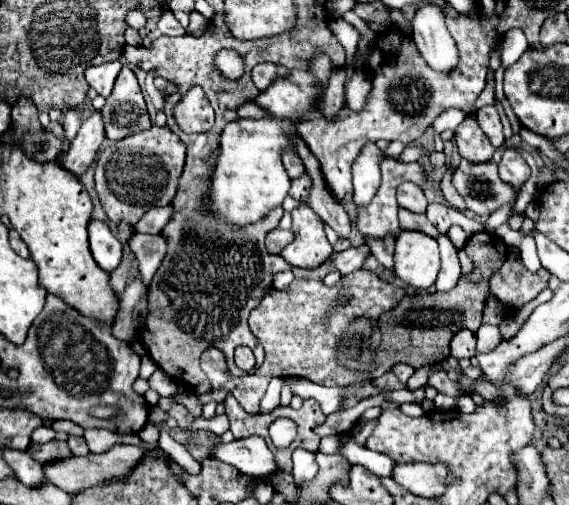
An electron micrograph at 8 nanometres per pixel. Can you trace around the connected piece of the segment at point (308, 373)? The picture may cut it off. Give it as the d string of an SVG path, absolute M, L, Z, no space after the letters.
M365 269L343 275L341 281L333 287L327 287L323 281L307 281L307 279L293 279L289 287L285 287L283 291L271 287L249 315L253 335L265 349L265 363L251 375L228 378L225 355L216 347L209 347L200 358L201 368L213 385L213 393L207 395L207 401L209 399L223 401L227 395L233 395L247 413L257 413L259 401L265 395L265 389L273 377L299 377L319 385L335 385L335 387L365 381L363 373L349 371L337 363L337 355L341 351L341 347L337 347L339 337L343 331L349 329L353 319L367 317L373 321L371 353L375 355L381 341L377 317L397 307L403 295L405 295L403 289L381 281L375 273Z

